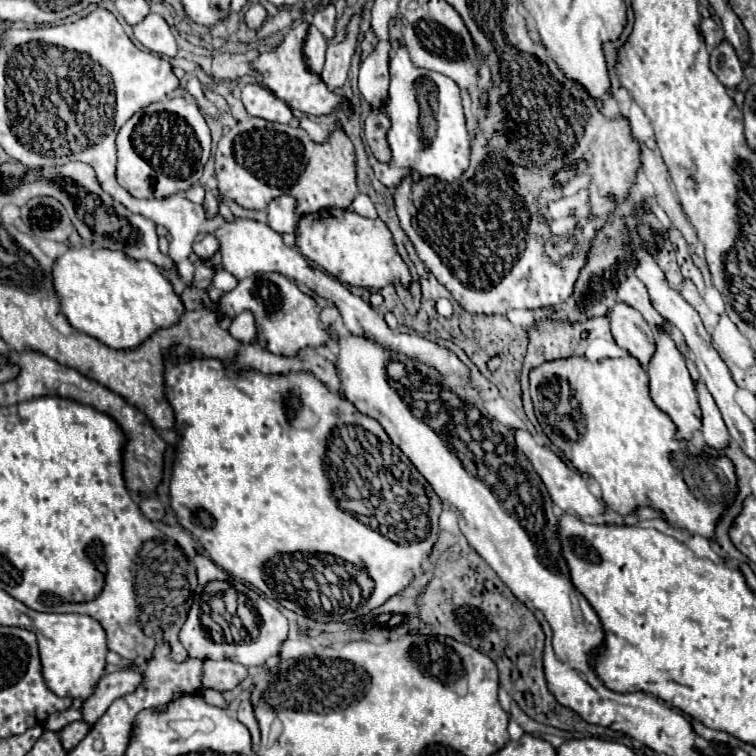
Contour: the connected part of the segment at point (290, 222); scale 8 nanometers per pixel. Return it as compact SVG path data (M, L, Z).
M279 196L279 198L273 198L267 206L267 216L269 216L269 226L283 234L283 232L295 232L295 226L297 226L297 220L299 216L295 214L295 206L297 206L297 200L291 198L291 196Z

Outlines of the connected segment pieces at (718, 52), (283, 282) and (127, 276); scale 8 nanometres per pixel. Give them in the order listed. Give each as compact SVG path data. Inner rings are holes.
M725 40L711 52L711 70L721 80L725 88L735 88L743 78L743 64L739 62L735 50Z
M277 272L255 274L255 276L241 280L235 290L227 292L221 298L219 310L221 310L221 314L225 314L229 318L235 318L241 312L249 310L255 316L255 324L257 324L255 342L257 340L265 342L265 348L271 354L291 358L291 356L297 356L297 352L307 346L317 348L317 346L323 346L333 340L331 330L327 330L319 320L315 298L301 292L293 280L289 280Z
M85 244L69 246L65 254L55 260L51 274L61 312L71 326L109 344L109 348L133 348L133 344L141 344L153 328L173 324L177 312L185 312L181 298L175 296L171 282L161 270L147 260L129 258L125 252L89 248Z

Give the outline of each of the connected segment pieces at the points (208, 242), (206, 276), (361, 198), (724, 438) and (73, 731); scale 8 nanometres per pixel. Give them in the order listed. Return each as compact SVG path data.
M205 236L203 240L195 242L193 244L193 252L205 260L205 258L211 258L215 252L217 252L217 240L213 240L213 236Z
M197 262L197 266L195 266L195 286L207 290L209 284L211 284L211 278L213 278L213 270L203 266L201 262Z
M357 194L355 200L349 204L351 212L357 212L359 216L367 216L367 218L377 218L377 212L375 212L375 206L371 202L371 198L367 194Z
M695 382L695 390L699 394L699 404L701 404L701 412L703 412L703 438L705 444L713 450L725 450L729 446L729 432L725 428L725 422L721 418L721 412L713 400L713 396L709 394L709 390L705 388L703 382Z
M71 722L71 724L67 724L61 732L59 732L59 736L61 736L61 744L63 744L63 748L69 752L69 750L73 750L83 738L85 738L85 734L89 732L89 724L85 724L85 722Z

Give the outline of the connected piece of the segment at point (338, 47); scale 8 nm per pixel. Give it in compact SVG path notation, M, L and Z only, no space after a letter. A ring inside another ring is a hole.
M353 14L349 18L343 42L331 44L327 48L327 60L325 60L325 68L321 72L321 80L329 88L341 88L345 84L351 68L351 58L355 54L359 32L361 32L361 14Z

